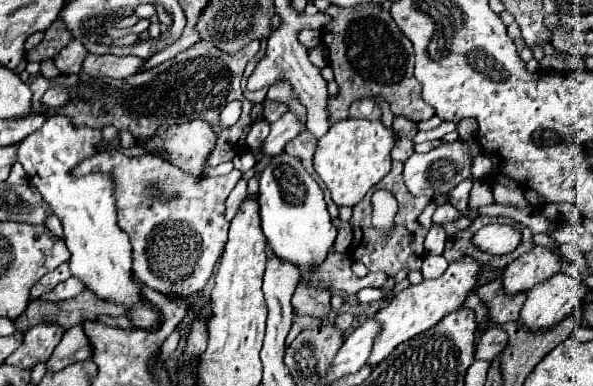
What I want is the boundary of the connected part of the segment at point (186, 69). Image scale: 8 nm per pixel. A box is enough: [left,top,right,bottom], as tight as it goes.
[29,40,259,166]

